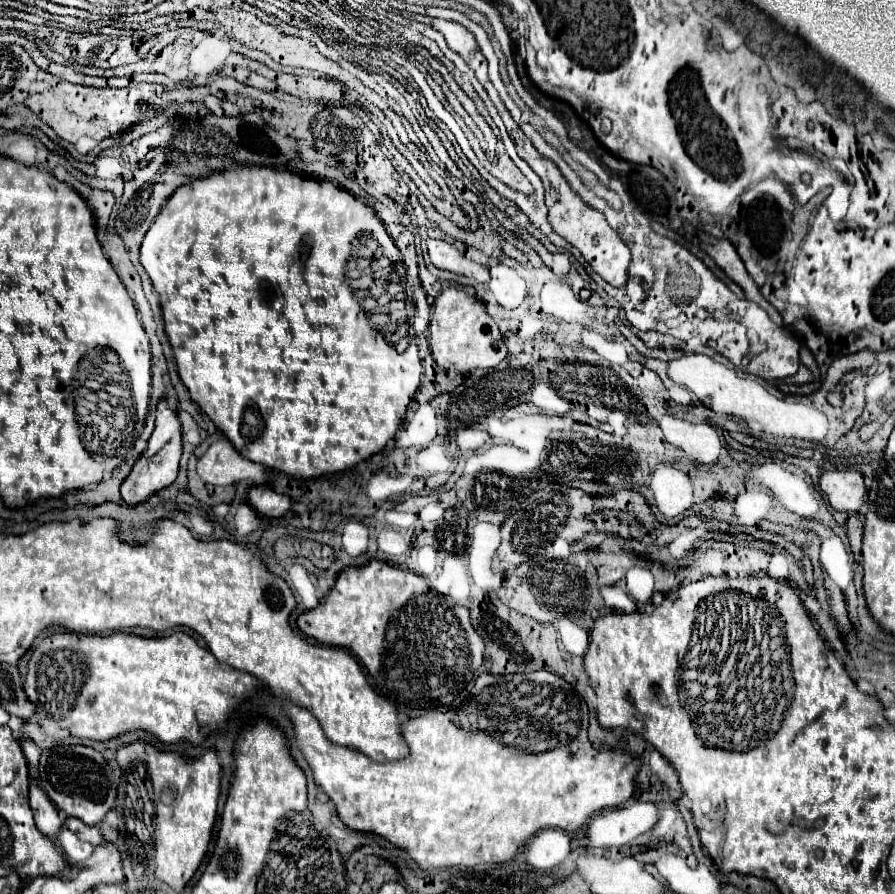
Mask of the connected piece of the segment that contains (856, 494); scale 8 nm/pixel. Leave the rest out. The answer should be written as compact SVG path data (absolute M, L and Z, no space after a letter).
M827 470L819 480L819 488L835 510L845 512L857 512L867 490L863 474L857 470Z

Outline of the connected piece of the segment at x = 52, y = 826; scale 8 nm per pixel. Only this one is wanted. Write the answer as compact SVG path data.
M29 778L29 806L35 814L39 830L43 830L43 834L47 834L49 838L55 838L63 826L63 818L59 816L59 810L47 798L47 794L43 792L43 788L37 784L35 778Z

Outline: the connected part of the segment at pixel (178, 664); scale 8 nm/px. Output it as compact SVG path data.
M49 632L41 644L33 650L27 676L25 694L37 706L37 720L51 738L89 738L109 740L127 730L147 730L165 744L189 740L199 744L209 732L221 732L225 728L231 710L249 696L259 684L247 672L235 670L197 644L185 632L171 634L169 638L145 638L133 632L119 634L77 634L77 632Z

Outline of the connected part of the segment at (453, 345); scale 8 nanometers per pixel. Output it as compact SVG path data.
M455 286L445 288L431 306L431 324L429 324L429 346L433 352L435 362L449 370L451 364L457 366L459 372L471 372L477 368L495 368L501 360L507 358L507 346L503 340L503 334L499 332L499 326L493 322L493 318L487 314L487 308L481 300L469 296L463 290L457 290Z

